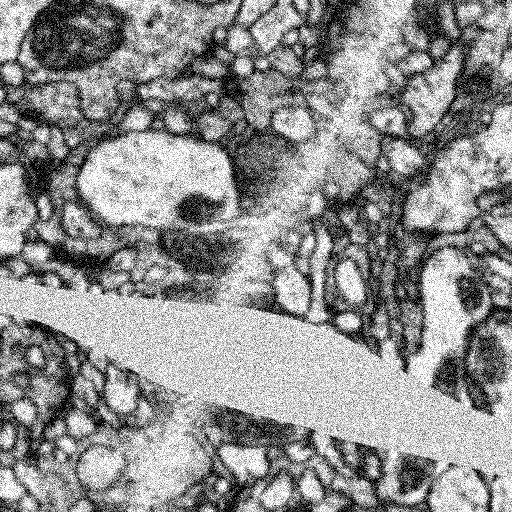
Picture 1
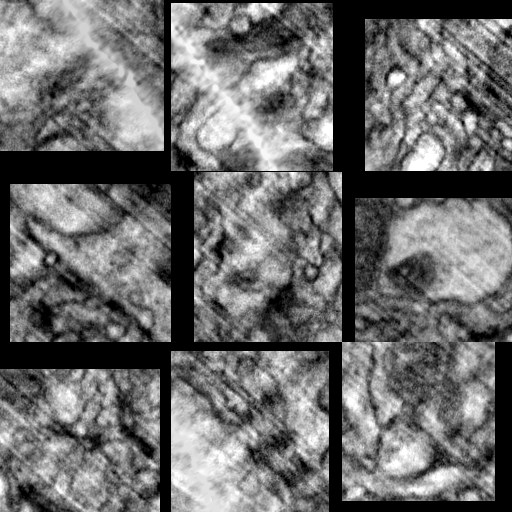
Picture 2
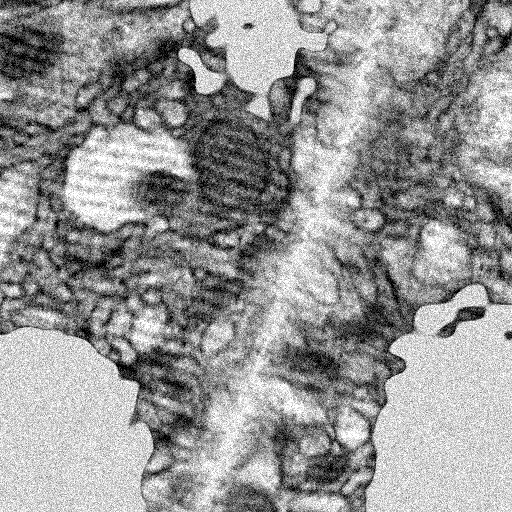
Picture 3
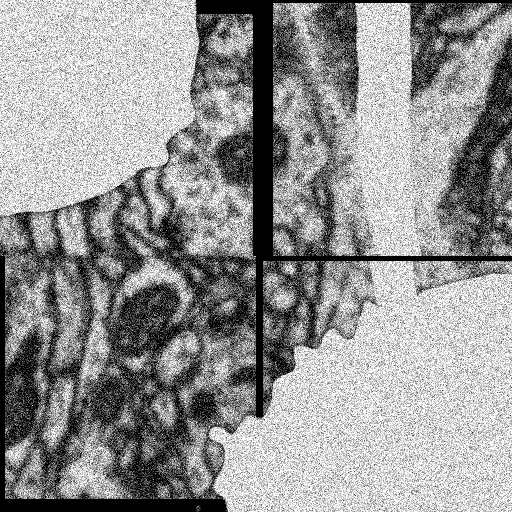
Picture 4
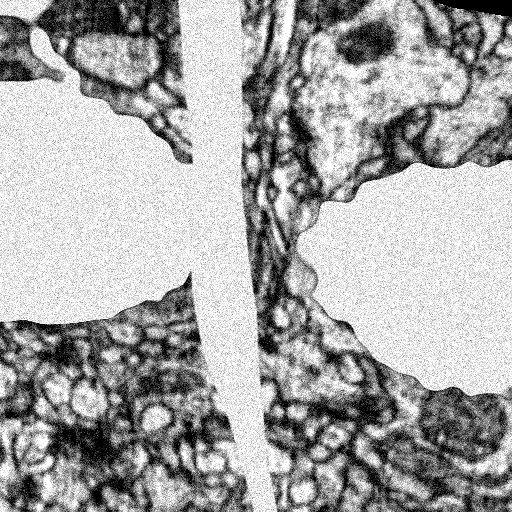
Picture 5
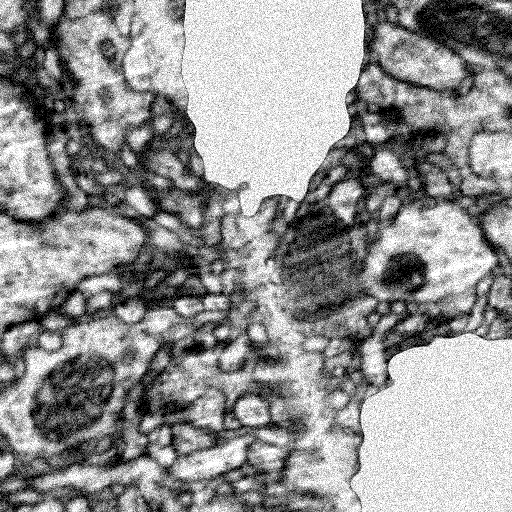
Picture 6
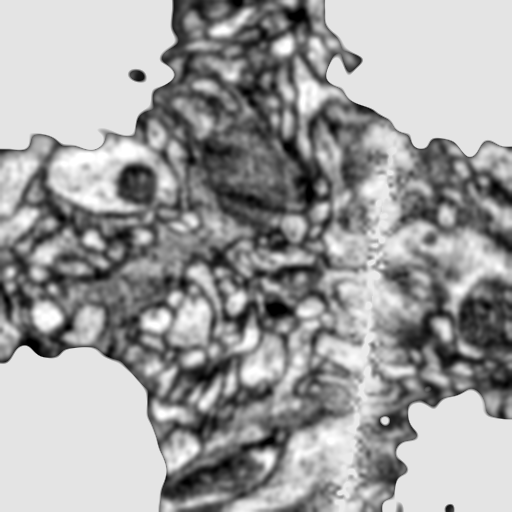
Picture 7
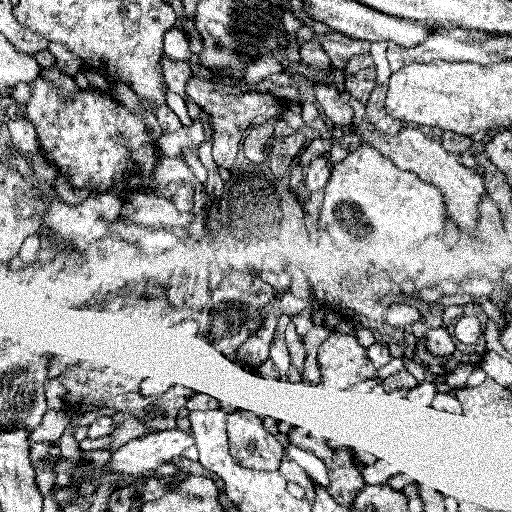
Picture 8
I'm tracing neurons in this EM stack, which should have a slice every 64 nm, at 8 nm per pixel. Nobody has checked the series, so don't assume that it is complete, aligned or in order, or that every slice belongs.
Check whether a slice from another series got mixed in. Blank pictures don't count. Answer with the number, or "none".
4

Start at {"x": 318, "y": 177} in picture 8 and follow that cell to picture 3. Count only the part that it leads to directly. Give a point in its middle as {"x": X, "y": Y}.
{"x": 144, "y": 118}

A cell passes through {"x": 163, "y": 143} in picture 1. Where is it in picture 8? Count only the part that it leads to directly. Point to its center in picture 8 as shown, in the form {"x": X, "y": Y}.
{"x": 369, "y": 202}

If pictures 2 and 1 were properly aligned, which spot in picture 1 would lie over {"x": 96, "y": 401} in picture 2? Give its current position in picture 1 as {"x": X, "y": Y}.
{"x": 97, "y": 383}

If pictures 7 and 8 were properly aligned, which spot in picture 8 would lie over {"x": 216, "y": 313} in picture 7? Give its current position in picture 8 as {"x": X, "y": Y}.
{"x": 324, "y": 358}

